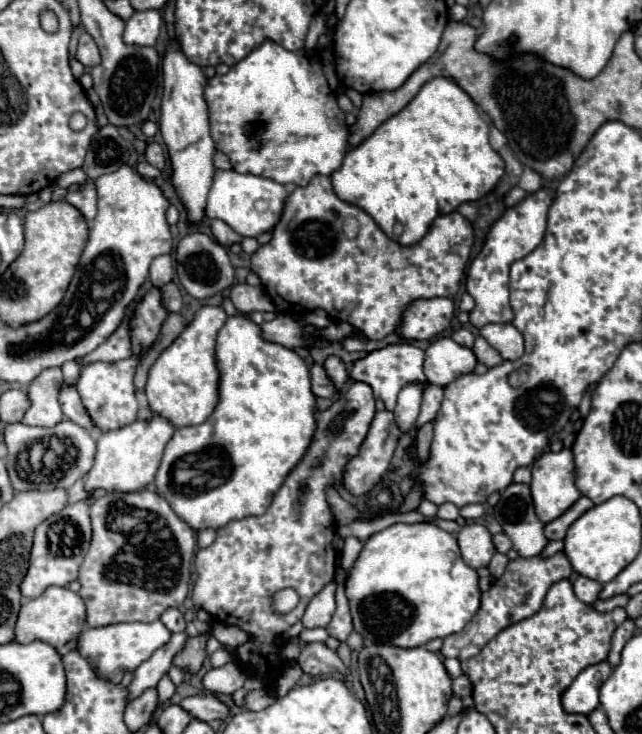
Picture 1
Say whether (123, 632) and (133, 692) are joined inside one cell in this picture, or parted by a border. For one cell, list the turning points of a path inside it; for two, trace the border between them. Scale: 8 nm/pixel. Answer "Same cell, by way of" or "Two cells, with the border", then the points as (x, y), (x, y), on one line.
Two cells, with the border (131, 674), (160, 647), (166, 645), (172, 638), (173, 633)

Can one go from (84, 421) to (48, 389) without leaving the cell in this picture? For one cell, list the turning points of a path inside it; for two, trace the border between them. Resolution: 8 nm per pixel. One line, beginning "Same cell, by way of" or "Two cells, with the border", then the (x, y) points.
Two cells, with the border (65, 419), (64, 412), (62, 411), (59, 402), (59, 392), (66, 385)

